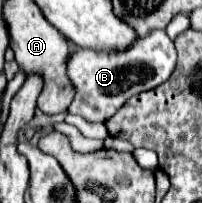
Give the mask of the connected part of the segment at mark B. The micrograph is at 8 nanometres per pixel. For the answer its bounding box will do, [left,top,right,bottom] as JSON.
[68,30,174,122]

